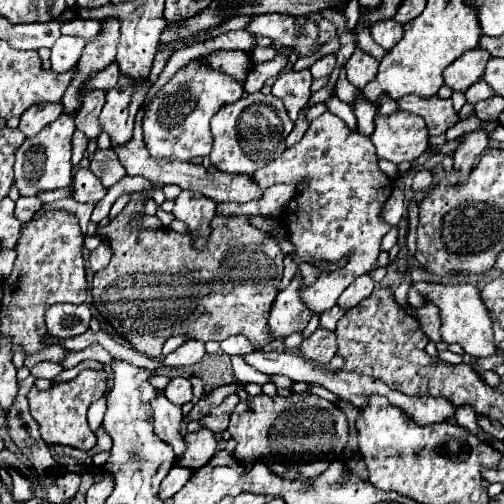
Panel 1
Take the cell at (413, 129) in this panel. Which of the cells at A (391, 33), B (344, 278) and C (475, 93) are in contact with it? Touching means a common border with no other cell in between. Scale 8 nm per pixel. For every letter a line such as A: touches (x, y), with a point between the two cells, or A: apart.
A: apart
B: touches (374, 147)
C: apart

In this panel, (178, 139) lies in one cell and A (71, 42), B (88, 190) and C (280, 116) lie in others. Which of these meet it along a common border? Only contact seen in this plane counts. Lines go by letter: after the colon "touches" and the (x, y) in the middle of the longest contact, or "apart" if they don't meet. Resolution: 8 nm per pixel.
A: apart
B: apart
C: touches (214, 115)

